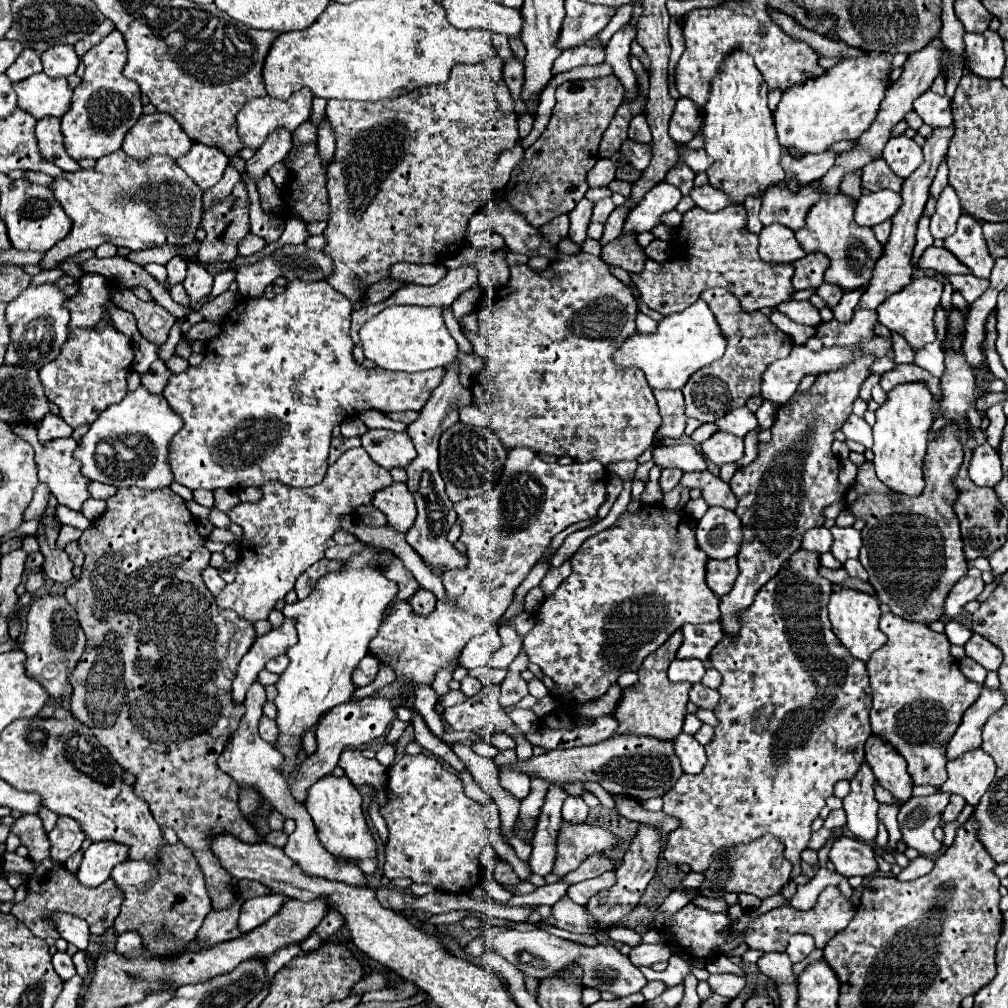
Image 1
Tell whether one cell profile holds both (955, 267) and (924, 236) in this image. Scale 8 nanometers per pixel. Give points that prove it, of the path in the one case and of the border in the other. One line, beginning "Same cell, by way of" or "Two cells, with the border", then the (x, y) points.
Two cells, with the border (933, 245), (929, 246), (923, 252), (921, 259), (917, 262), (917, 266), (921, 268), (921, 270), (931, 269), (937, 272)

